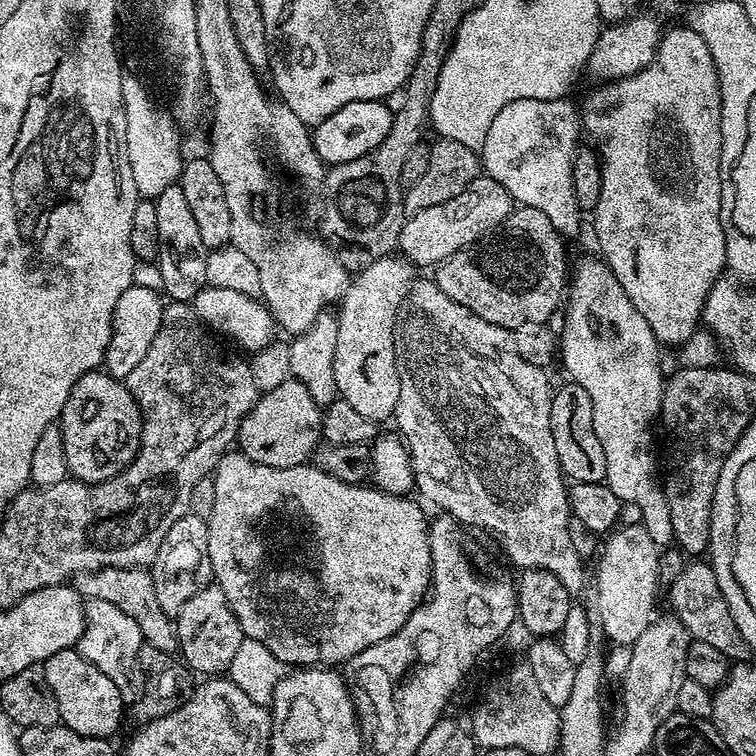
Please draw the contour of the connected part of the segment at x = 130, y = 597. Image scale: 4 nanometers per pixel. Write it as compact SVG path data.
M103 568L91 574L81 575L75 581L74 587L85 598L105 600L110 602L110 606L118 606L122 614L130 614L130 618L138 622L138 630L142 630L145 641L158 646L158 650L171 653L177 651L173 617L168 616L158 606L158 598L154 595L152 573L148 568Z

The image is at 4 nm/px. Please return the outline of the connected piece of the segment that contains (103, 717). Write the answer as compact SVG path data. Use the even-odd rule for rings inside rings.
M67 648L54 654L44 661L42 667L46 682L56 699L60 723L74 730L74 734L93 736L99 740L112 738L120 728L120 715L126 712L126 702L118 686L114 686L114 682L110 682L110 678L106 678L98 666L82 658L76 648Z

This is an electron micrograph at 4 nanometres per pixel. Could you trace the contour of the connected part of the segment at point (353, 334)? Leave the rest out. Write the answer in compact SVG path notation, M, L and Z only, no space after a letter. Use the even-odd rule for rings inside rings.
M400 254L383 256L372 264L367 264L351 277L348 292L338 305L338 346L334 350L334 382L339 399L350 402L362 418L377 422L391 417L398 406L400 379L396 365L394 338L396 322L404 307L404 300L414 283L413 265Z

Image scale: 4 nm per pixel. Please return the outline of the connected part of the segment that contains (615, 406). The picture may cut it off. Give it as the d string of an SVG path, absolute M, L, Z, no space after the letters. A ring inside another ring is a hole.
M584 256L580 261L573 263L570 268L570 285L566 292L566 308L568 304L568 313L564 316L564 336L562 332L562 337L559 339L559 347L562 355L562 360L564 356L564 368L569 372L571 383L582 386L582 390L586 390L586 394L590 394L590 402L594 402L594 434L598 434L598 442L602 442L602 450L606 454L606 474L604 475L604 480L610 486L610 490L614 490L614 494L618 494L618 498L625 505L633 504L634 507L640 511L640 516L638 516L639 523L643 524L646 528L648 534L659 546L668 546L673 543L672 539L672 527L670 526L670 506L666 506L666 498L664 497L664 485L658 479L658 452L652 449L652 423L655 425L657 423L658 417L660 415L660 407L662 406L662 394L664 393L664 386L666 383L666 371L660 365L660 351L662 351L662 345L659 340L657 340L654 330L650 330L650 322L646 322L646 318L642 318L642 314L638 314L638 310L634 310L634 302L630 302L630 294L626 294L626 290L622 290L622 282L618 282L618 278L614 278L614 274L609 270L608 265L604 263L603 259L595 258L596 260L591 260L590 257Z

